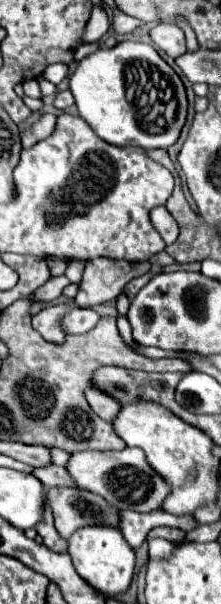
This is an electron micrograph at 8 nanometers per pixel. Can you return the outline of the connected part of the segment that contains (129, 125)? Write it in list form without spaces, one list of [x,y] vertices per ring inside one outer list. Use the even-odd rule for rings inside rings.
[[[119,42],[113,48],[99,48],[97,52],[85,56],[75,72],[69,76],[69,90],[75,96],[79,116],[93,128],[93,132],[113,146],[141,146],[149,148],[169,148],[177,142],[179,132],[187,116],[187,96],[183,82],[175,70],[157,54],[151,44],[145,42]]]

